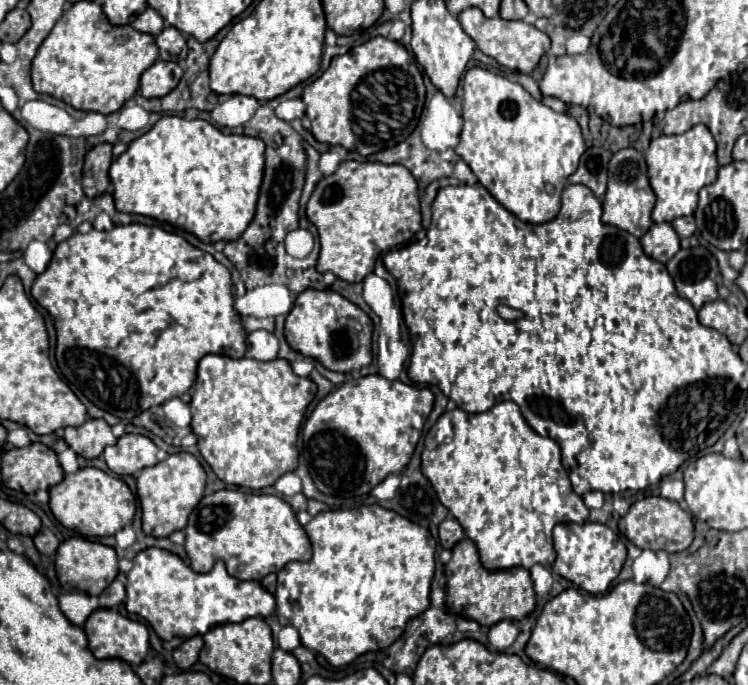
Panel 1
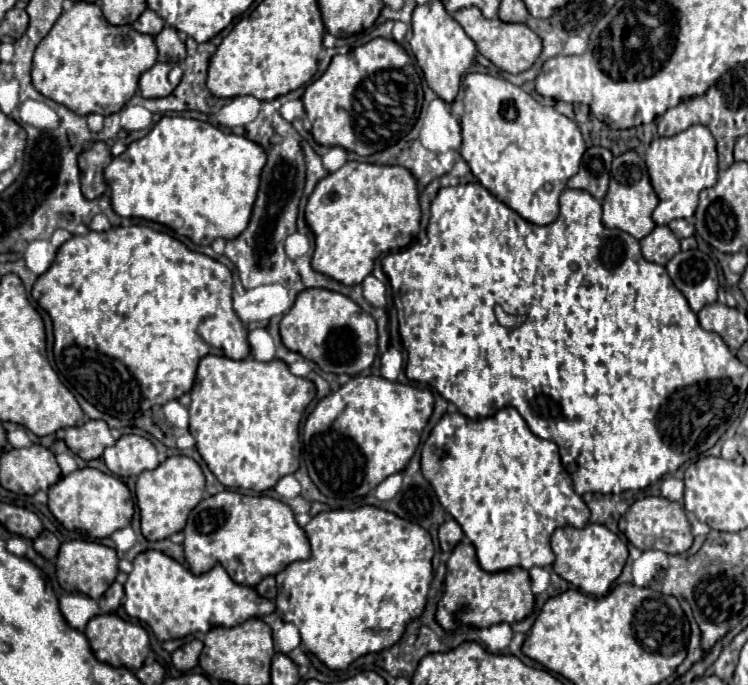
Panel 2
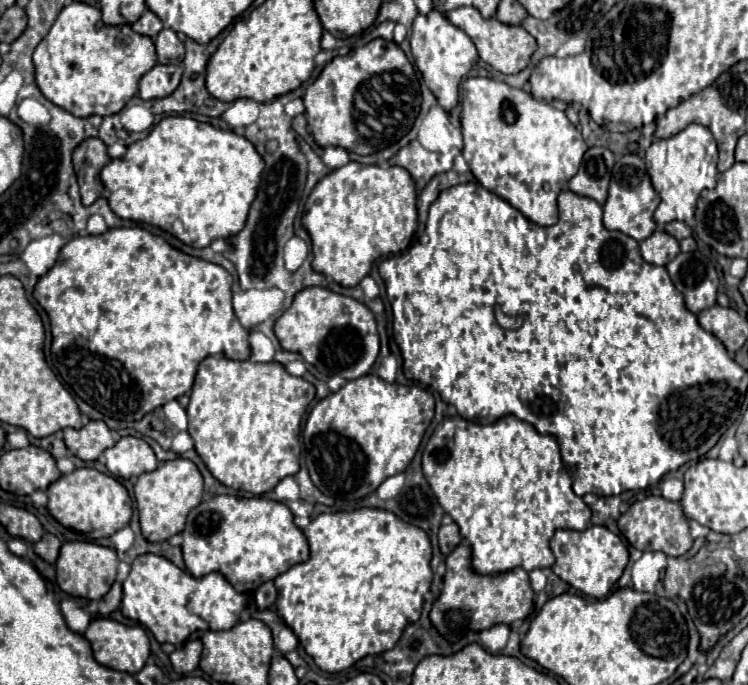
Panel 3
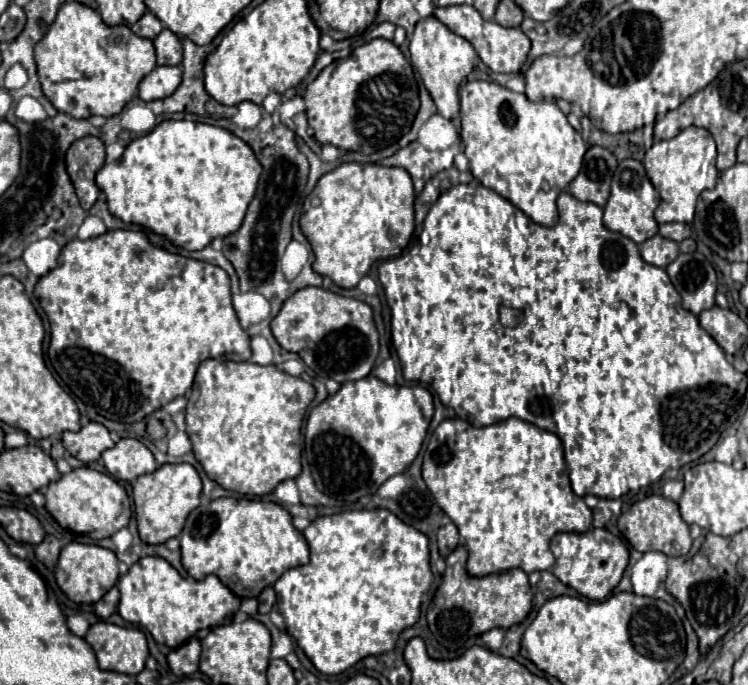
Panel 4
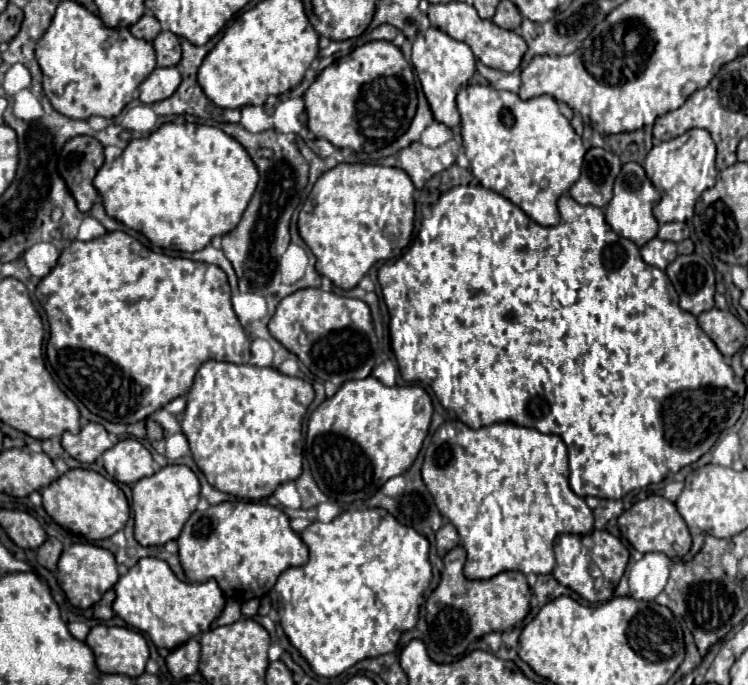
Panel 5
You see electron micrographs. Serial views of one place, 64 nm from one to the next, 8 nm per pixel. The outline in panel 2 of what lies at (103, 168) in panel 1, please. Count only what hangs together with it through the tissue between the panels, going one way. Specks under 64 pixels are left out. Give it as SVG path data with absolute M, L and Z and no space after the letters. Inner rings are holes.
M94 142L88 150L84 150L78 158L80 176L82 176L82 194L88 200L94 200L106 192L104 168L110 164L112 154L110 146L104 142Z

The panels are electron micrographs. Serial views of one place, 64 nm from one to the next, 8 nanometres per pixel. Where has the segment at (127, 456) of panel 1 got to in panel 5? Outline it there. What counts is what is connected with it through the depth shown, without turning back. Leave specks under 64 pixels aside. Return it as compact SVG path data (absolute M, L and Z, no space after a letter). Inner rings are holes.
M132 438L120 440L108 452L102 454L106 472L122 484L134 484L140 478L154 474L154 458L152 454Z

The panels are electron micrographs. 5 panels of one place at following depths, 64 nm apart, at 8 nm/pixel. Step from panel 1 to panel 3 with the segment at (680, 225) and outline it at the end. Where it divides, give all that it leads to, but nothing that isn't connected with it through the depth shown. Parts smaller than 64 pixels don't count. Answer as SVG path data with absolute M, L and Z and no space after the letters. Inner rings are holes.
M668 222L666 226L664 226L664 230L668 232L668 234L672 234L676 240L682 240L682 238L688 238L688 236L692 236L692 228L688 226L688 224L684 224L684 222Z

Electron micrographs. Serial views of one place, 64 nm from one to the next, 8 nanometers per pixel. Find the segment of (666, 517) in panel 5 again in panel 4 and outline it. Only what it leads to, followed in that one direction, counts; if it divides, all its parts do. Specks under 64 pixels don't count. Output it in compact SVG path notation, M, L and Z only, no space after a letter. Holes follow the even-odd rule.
M648 496L632 504L630 510L618 518L618 528L622 536L628 540L628 544L638 552L658 550L658 552L664 552L666 556L684 556L692 546L690 530L680 516L678 504L672 500L666 500L664 496Z

